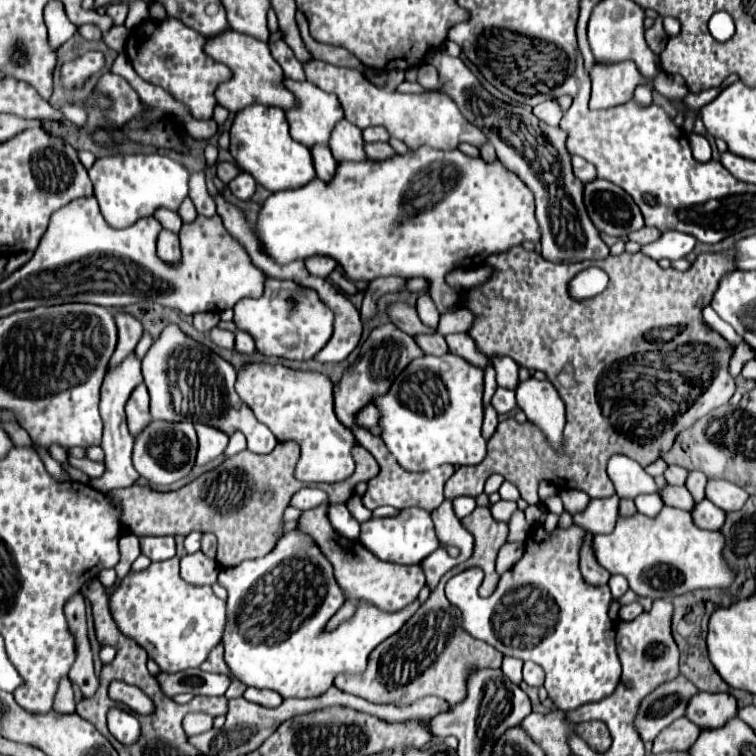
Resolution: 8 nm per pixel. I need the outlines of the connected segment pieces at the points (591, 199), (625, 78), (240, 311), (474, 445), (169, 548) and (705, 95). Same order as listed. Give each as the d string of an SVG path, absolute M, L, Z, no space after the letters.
M594 179L586 183L584 205L600 233L626 237L628 233L644 227L644 219L640 209L636 209L636 203L628 197L626 207L626 191L610 181Z
M622 61L616 65L616 81L614 81L614 65L608 69L600 69L594 65L590 71L592 79L592 97L590 109L610 109L614 105L628 103L634 97L636 85L640 85L640 73L632 61Z
M268 277L260 299L242 299L234 305L234 323L238 329L250 333L260 353L268 357L308 361L330 341L334 313L314 289L306 289L294 281Z
M448 353L446 357L424 355L422 359L410 361L410 365L394 379L390 389L374 397L372 403L380 411L380 439L388 451L406 471L430 471L440 465L478 465L486 457L486 439L482 437L482 393L484 373L480 367L466 363L466 359Z
M142 537L140 549L150 561L166 561L176 555L174 537Z
M712 87L712 89L700 91L700 93L692 93L692 91L690 91L690 93L684 97L684 101L686 101L686 105L688 105L690 109L698 109L698 107L710 103L714 97L718 97L718 93L721 91L722 89L720 89L720 87Z

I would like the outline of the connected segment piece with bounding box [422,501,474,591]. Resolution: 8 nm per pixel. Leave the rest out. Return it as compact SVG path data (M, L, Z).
M444 501L438 509L434 509L432 517L442 547L434 551L430 557L426 557L426 561L422 561L430 591L436 589L440 577L446 571L468 561L474 553L474 537L468 529L464 529L462 521L454 515L450 501Z

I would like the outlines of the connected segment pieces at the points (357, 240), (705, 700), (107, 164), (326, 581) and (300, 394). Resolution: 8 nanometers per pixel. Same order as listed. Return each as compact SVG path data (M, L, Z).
M416 149L410 151L406 155L396 155L390 161L360 161L360 163L338 163L338 175L334 177L334 181L324 183L322 179L314 179L304 187L298 189L284 189L284 191L276 191L272 193L260 207L258 211L258 219L252 225L252 231L256 233L256 237L260 239L260 247L262 251L278 265L288 265L296 259L308 259L314 255L330 255L334 257L346 271L346 277L352 281L374 281L378 277L390 277L390 275L398 275L404 279L412 279L412 277L426 277L430 279L430 297L436 303L440 313L448 313L448 311L456 311L458 307L458 293L446 283L446 275L454 269L468 269L468 267L480 267L490 255L494 253L502 253L514 245L520 245L522 241L536 241L540 239L540 229L534 217L534 197L530 193L530 189L518 179L514 177L514 173L510 173L500 161L496 163L486 163L482 159L474 159L464 155L462 151L438 151L438 149Z
M698 693L686 709L686 717L702 729L724 727L738 713L738 703L730 693Z
M114 153L98 159L88 169L88 175L94 183L94 193L104 219L118 229L134 225L142 217L152 217L154 211L160 207L176 211L188 197L190 171L182 163L158 153Z
M292 529L286 533L278 545L264 557L242 561L236 567L222 569L218 575L218 583L222 583L228 591L228 625L224 637L224 661L234 673L234 677L256 689L272 689L286 697L318 697L326 693L336 675L340 673L362 673L366 671L368 657L376 645L380 645L386 637L400 631L400 627L416 613L420 607L418 601L408 605L396 613L376 611L370 605L362 605L356 609L354 617L334 631L324 631L328 619L342 607L344 593L334 579L334 569L326 555L320 551L316 541L302 533L300 529Z
M246 365L238 373L236 381L238 395L242 401L246 401L252 409L258 421L270 427L270 431L276 435L278 441L296 441L300 445L300 459L296 465L294 476L302 481L312 483L338 483L348 479L354 473L354 457L352 449L358 445L352 429L342 425L338 417L334 415L332 407L332 381L326 375L314 373L314 371L292 371L282 365Z

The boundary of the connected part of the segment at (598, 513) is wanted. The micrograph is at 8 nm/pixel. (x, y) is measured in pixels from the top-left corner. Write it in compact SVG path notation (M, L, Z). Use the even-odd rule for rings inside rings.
M612 495L606 499L592 499L584 513L574 515L574 523L594 535L610 533L618 521L618 515L620 515L618 507L620 507L618 495Z

